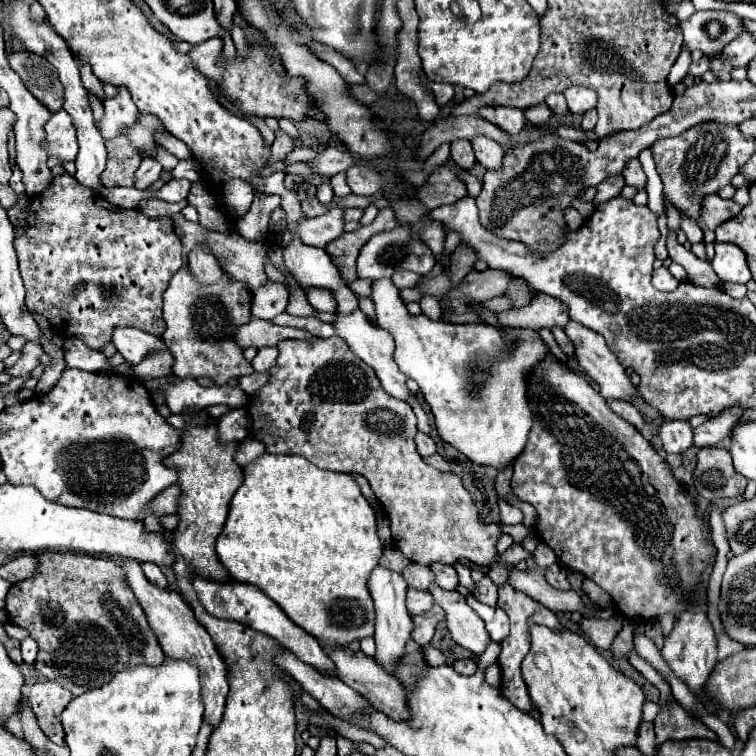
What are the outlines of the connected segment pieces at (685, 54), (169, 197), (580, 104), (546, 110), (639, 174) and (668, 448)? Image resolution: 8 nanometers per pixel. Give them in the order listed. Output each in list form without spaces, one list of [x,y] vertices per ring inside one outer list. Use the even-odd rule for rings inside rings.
[[[683,46],[681,54],[679,54],[679,58],[677,58],[677,62],[673,64],[673,68],[671,68],[669,76],[667,76],[667,82],[669,82],[669,86],[671,86],[671,88],[673,88],[677,82],[681,82],[681,80],[687,76],[689,66],[691,66],[691,52],[689,52],[689,50]]]
[[[169,180],[161,190],[145,190],[145,198],[159,198],[159,200],[167,200],[167,202],[179,202],[183,198],[187,198],[191,190],[191,182],[189,180]]]
[[[583,86],[567,88],[563,94],[565,94],[569,110],[573,114],[583,114],[583,112],[595,108],[595,104],[597,104],[597,94],[593,90],[589,90],[589,88],[583,88]]]
[[[541,102],[541,104],[537,104],[537,106],[531,106],[529,110],[525,110],[525,118],[531,122],[531,124],[545,124],[549,118],[551,118],[551,108],[545,104],[545,102]]]
[[[639,158],[629,160],[629,164],[627,164],[625,170],[623,170],[623,176],[625,176],[625,182],[627,182],[627,184],[631,184],[631,186],[635,186],[635,188],[639,188],[639,190],[645,190],[647,176],[645,176],[645,172],[643,172],[643,168],[641,168]]]
[[[665,422],[659,428],[659,438],[663,442],[665,452],[681,454],[693,446],[693,428],[689,422]]]

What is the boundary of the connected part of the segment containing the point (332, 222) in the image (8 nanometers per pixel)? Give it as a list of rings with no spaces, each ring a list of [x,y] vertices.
[[[331,208],[327,214],[317,218],[303,218],[295,222],[295,234],[307,246],[325,248],[331,240],[343,234],[343,210]]]

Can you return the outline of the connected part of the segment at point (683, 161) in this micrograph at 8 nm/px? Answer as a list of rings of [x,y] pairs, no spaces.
[[[711,120],[709,124],[697,124],[697,128],[689,128],[689,132],[683,132],[681,136],[657,140],[651,150],[657,172],[663,180],[665,196],[677,210],[697,218],[701,200],[707,194],[715,194],[721,186],[729,184],[735,174],[739,174],[739,166],[745,164],[755,152],[755,140],[741,136],[739,124],[713,124]]]

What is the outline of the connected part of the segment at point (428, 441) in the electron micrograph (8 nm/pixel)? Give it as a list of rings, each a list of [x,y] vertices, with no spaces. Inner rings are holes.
[[[417,432],[417,450],[421,456],[433,456],[437,452],[433,438],[423,434],[423,432]]]

